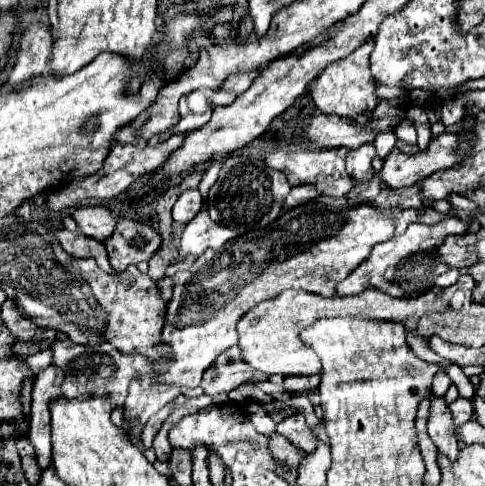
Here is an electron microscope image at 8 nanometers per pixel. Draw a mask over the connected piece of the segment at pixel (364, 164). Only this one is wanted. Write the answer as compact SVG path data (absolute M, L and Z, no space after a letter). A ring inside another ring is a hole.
M368 142L366 146L360 146L358 150L348 150L346 154L346 170L354 176L356 182L364 182L368 180L372 174L372 158L376 156L376 150L374 150L374 144Z

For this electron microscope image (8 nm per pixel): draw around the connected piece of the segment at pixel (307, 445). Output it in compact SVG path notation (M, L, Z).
M294 414L294 416L286 418L286 420L282 420L282 422L276 426L276 432L282 434L284 438L288 438L294 446L302 448L304 452L312 452L312 450L318 446L316 436L314 436L312 430L306 426L304 414Z

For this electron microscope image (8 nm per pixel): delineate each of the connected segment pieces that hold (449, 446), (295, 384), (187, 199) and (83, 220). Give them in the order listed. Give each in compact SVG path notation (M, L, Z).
M430 398L432 408L430 408L430 420L428 420L428 434L432 442L436 444L438 452L448 456L452 462L458 458L458 442L454 440L454 422L452 414L444 404L444 398Z
M294 376L294 378L284 378L284 388L290 394L302 394L302 392L312 392L320 384L318 376Z
M190 188L186 192L182 192L172 208L172 218L176 222L190 222L198 212L200 212L200 206L202 206L202 200L200 200L200 190L198 188Z
M100 204L76 206L72 210L72 218L76 220L80 232L84 232L86 236L90 236L98 242L106 240L114 232L114 226L116 226L112 212Z

